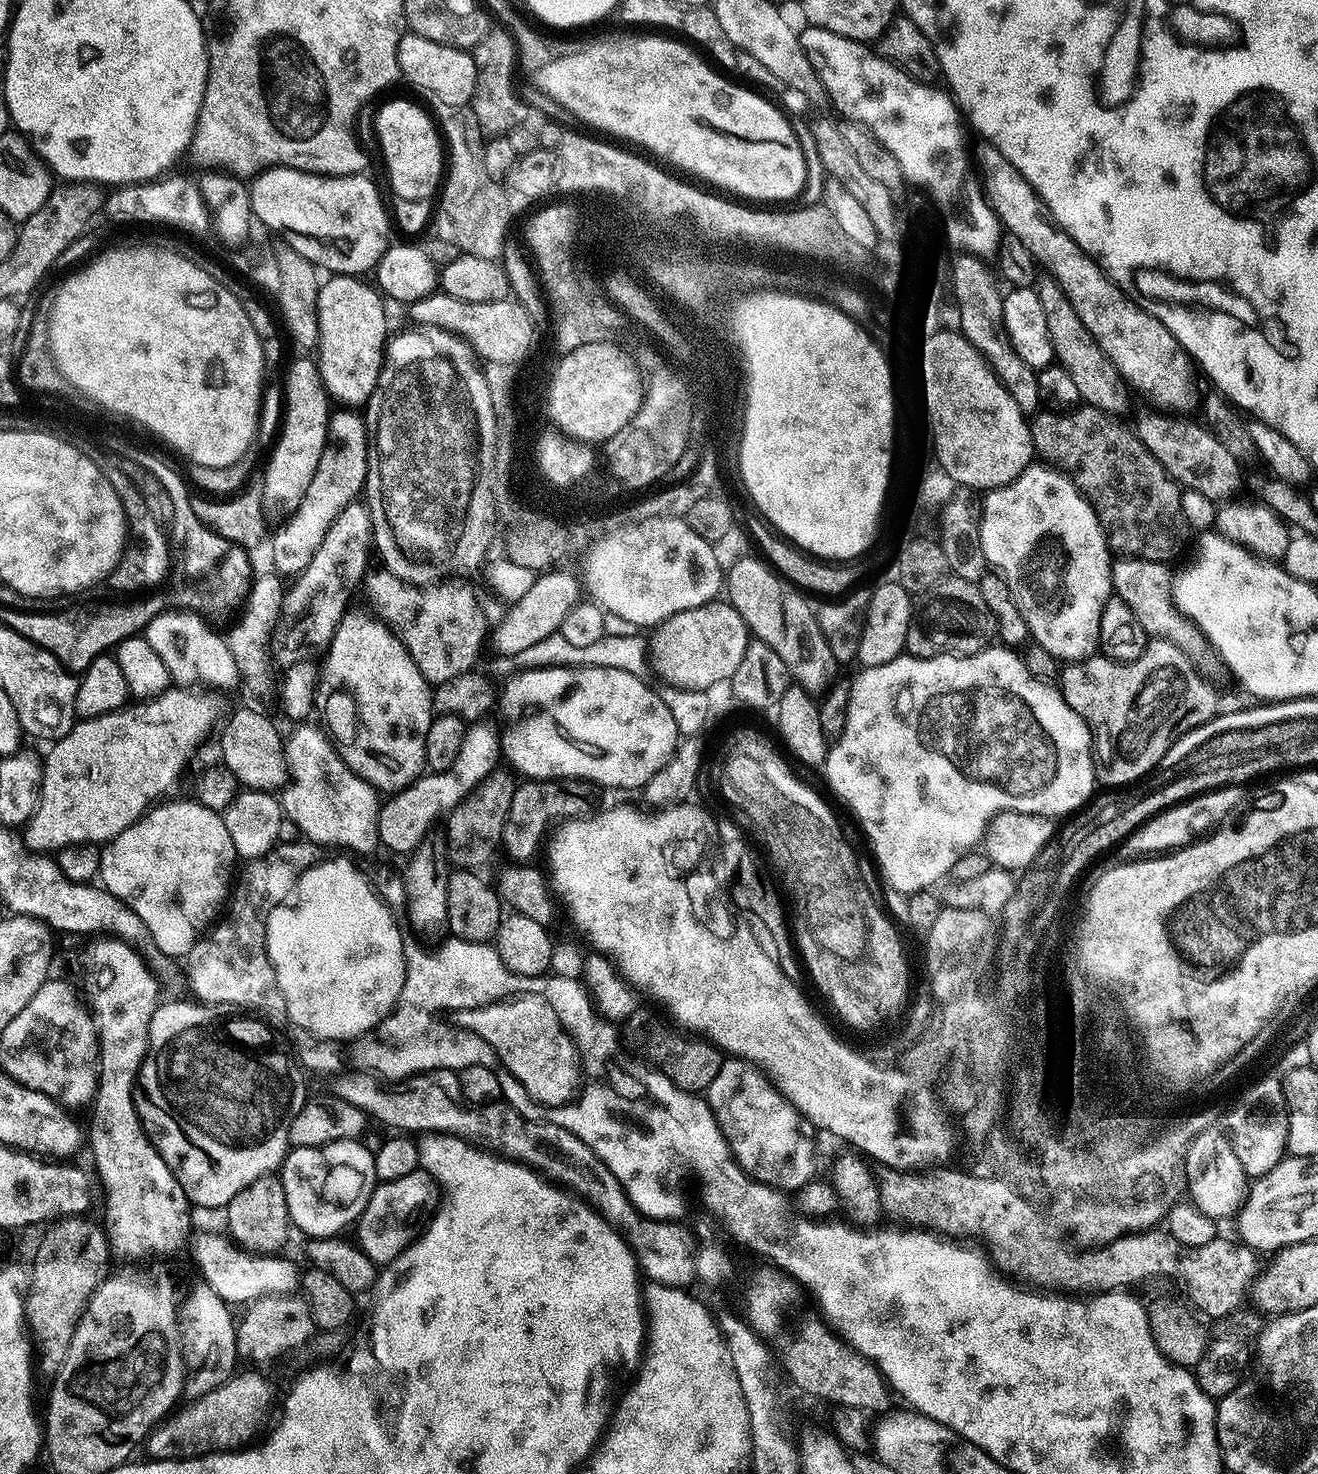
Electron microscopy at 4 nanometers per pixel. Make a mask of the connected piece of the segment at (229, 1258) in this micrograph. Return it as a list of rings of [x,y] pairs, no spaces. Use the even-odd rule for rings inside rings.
[[[223,1231],[220,1232],[196,1232],[190,1236],[190,1248],[192,1244],[192,1260],[196,1263],[196,1268],[201,1272],[203,1283],[218,1294],[218,1298],[225,1300],[229,1306],[247,1306],[260,1296],[278,1296],[281,1294],[292,1294],[299,1289],[301,1269],[295,1268],[288,1260],[282,1260],[278,1254],[257,1254],[246,1252],[235,1240],[229,1238]]]

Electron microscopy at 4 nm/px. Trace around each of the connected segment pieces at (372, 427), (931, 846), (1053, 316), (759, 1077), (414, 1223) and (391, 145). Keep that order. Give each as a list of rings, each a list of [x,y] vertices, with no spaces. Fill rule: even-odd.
[[[408,326],[405,332],[395,336],[396,333],[387,341],[384,349],[384,365],[380,367],[378,382],[363,413],[364,424],[368,428],[368,473],[364,479],[362,496],[372,519],[372,542],[375,555],[380,555],[380,560],[384,563],[381,565],[387,572],[394,574],[401,585],[404,583],[418,584],[414,586],[436,586],[455,577],[452,564],[456,564],[456,560],[464,560],[464,552],[460,552],[460,540],[464,540],[464,528],[472,524],[472,520],[468,520],[468,500],[472,500],[472,492],[468,492],[468,488],[472,488],[472,464],[476,464],[476,432],[480,432],[480,436],[488,436],[488,432],[492,432],[494,410],[491,404],[490,386],[484,388],[484,383],[488,381],[486,372],[479,368],[481,365],[477,363],[476,353],[462,335],[447,332],[442,328]]]
[[[989,646],[973,656],[935,656],[918,658],[901,654],[882,666],[873,668],[861,667],[860,673],[848,684],[848,713],[846,726],[838,739],[829,747],[828,756],[824,759],[822,773],[828,779],[836,796],[852,808],[854,815],[860,819],[860,828],[868,835],[868,844],[876,855],[876,864],[884,875],[884,880],[896,892],[911,894],[931,889],[943,876],[952,871],[954,862],[960,856],[973,851],[983,841],[988,823],[999,812],[1025,812],[1035,816],[1071,817],[1079,813],[1094,796],[1098,788],[1096,765],[1092,750],[1092,731],[1088,723],[1064,701],[1059,687],[1038,682],[1026,670],[1023,655],[1007,646]]]
[[[1041,275],[1038,280],[1038,291],[1042,298],[1042,308],[1046,310],[1052,345],[1056,351],[1055,359],[1065,366],[1070,376],[1074,378],[1081,401],[1087,407],[1120,414],[1120,411],[1128,404],[1128,392],[1130,393],[1128,381],[1124,379],[1118,366],[1110,362],[1102,346],[1098,346],[1098,342],[1092,337],[1090,330],[1082,322],[1082,318],[1078,316],[1078,310],[1074,310],[1074,306],[1070,304],[1070,298],[1064,293],[1059,281],[1053,279],[1051,275]]]
[[[725,1059],[706,1090],[706,1099],[730,1146],[733,1160],[742,1166],[745,1174],[789,1194],[812,1183],[817,1175],[813,1129],[752,1061]]]
[[[421,1167],[402,1178],[377,1183],[366,1202],[366,1210],[362,1210],[354,1225],[356,1247],[366,1258],[370,1258],[372,1264],[377,1266],[388,1264],[394,1258],[398,1258],[398,1254],[416,1239],[417,1229],[421,1227],[425,1217],[435,1209],[437,1203],[436,1182],[432,1175]]]
[[[392,100],[376,116],[376,136],[388,167],[388,184],[395,198],[426,199],[437,195],[446,172],[446,148],[441,133],[427,111],[408,100]]]

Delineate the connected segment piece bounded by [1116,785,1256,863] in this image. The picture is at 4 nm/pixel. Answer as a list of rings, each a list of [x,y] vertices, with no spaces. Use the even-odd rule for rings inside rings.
[[[1228,785],[1216,789],[1213,792],[1205,792],[1200,796],[1193,796],[1191,799],[1168,806],[1168,809],[1160,814],[1143,821],[1141,827],[1133,831],[1129,837],[1117,847],[1117,859],[1121,863],[1128,863],[1129,860],[1141,859],[1143,856],[1152,856],[1169,851],[1180,850],[1193,843],[1196,839],[1209,833],[1212,826],[1217,826],[1225,821],[1236,806],[1243,805],[1246,808],[1256,800],[1256,792],[1245,785]]]

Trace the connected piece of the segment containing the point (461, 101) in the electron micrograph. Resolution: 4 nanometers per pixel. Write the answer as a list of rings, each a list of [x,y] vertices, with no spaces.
[[[408,32],[398,42],[398,66],[403,83],[417,88],[431,102],[446,102],[449,106],[469,106],[478,78],[471,51],[455,48],[430,38]]]

